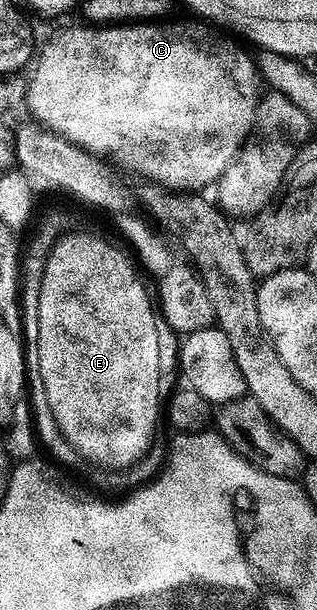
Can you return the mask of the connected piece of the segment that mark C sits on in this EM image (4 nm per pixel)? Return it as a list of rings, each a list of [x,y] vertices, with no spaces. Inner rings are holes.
[[[136,21],[122,25],[86,25],[75,27],[64,35],[59,35],[43,51],[39,64],[35,67],[35,76],[31,75],[28,85],[28,108],[34,122],[42,125],[54,135],[67,140],[82,151],[98,155],[110,161],[124,172],[132,171],[140,175],[143,181],[157,187],[166,187],[168,191],[180,193],[199,193],[210,185],[218,184],[240,147],[247,141],[251,128],[255,125],[255,114],[261,98],[261,80],[256,60],[251,59],[235,43],[206,31],[203,27],[194,27],[191,23],[167,23],[168,21]]]

